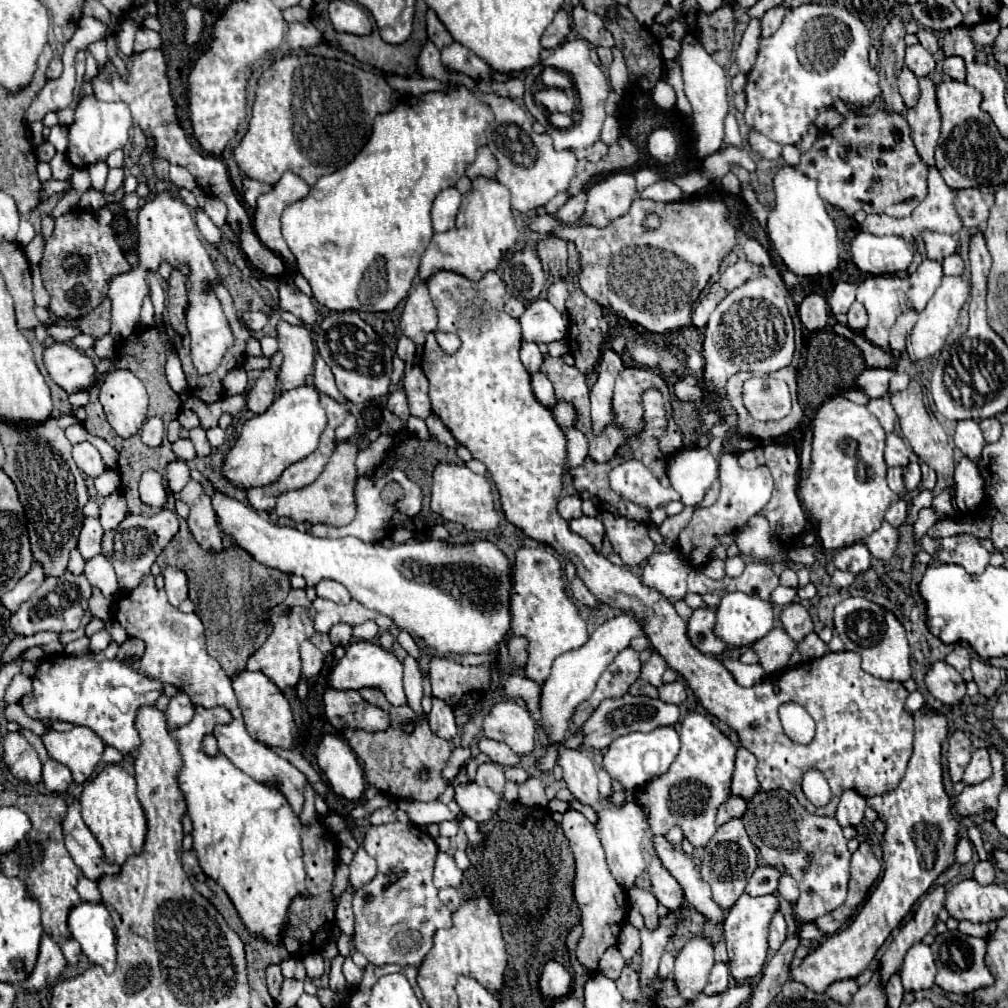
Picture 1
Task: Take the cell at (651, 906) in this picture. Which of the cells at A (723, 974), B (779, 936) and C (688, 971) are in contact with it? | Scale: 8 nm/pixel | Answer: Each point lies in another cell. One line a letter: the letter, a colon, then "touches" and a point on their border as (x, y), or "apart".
A: apart
B: apart
C: apart

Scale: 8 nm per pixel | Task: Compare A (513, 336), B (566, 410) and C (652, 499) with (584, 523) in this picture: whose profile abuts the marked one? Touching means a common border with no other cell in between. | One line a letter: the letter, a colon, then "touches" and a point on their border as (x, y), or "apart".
A: touches (583, 538)
B: apart
C: apart

